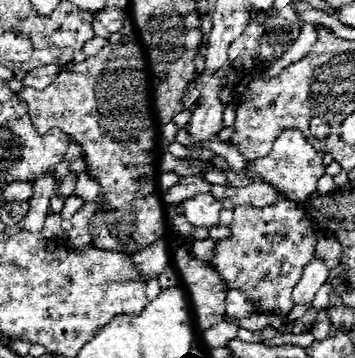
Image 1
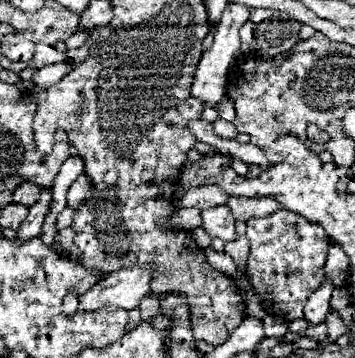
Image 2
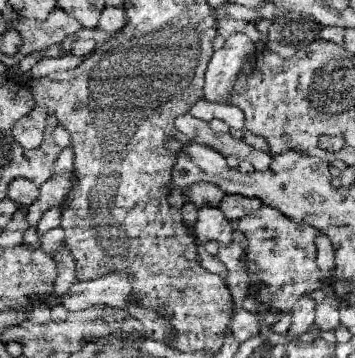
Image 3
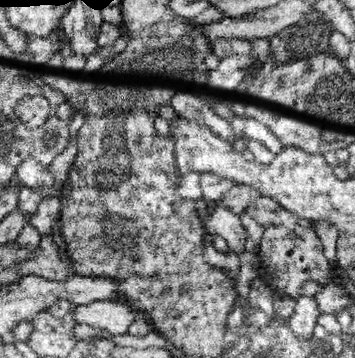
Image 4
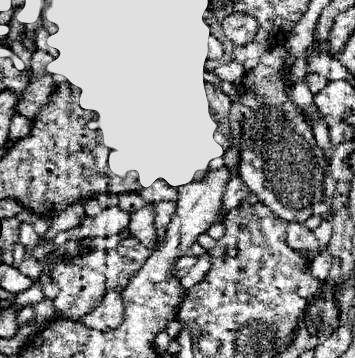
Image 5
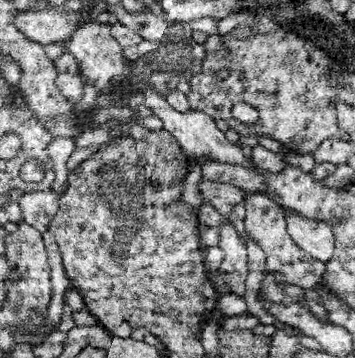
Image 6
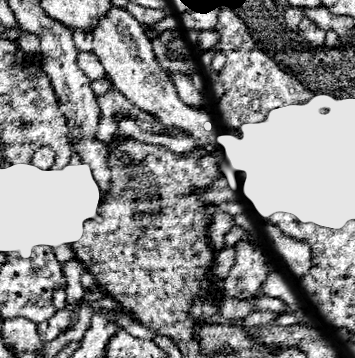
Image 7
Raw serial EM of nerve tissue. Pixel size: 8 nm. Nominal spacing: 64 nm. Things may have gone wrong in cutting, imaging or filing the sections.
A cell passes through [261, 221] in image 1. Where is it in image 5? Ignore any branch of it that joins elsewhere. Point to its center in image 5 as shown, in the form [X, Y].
[82, 280]

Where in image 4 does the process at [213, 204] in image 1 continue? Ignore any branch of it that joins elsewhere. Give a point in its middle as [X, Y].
[222, 221]

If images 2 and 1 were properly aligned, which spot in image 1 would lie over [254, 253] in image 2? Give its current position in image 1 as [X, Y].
[242, 244]

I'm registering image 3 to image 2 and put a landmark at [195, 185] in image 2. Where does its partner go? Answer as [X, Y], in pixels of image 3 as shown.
[186, 180]

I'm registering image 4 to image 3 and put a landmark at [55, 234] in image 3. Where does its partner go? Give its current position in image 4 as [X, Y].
[57, 223]

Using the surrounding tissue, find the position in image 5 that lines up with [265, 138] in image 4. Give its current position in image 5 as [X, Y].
[200, 268]

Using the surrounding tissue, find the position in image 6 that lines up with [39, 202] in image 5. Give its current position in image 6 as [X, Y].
[208, 310]

